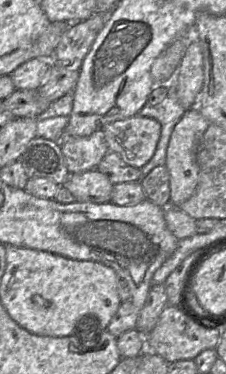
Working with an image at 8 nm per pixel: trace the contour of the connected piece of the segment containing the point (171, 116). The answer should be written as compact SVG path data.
M176 73L167 83L167 97L160 104L145 104L139 111L140 116L151 117L161 124L161 136L152 158L141 168L142 178L157 166L165 165L167 148L174 127L187 111L179 102L176 86Z

